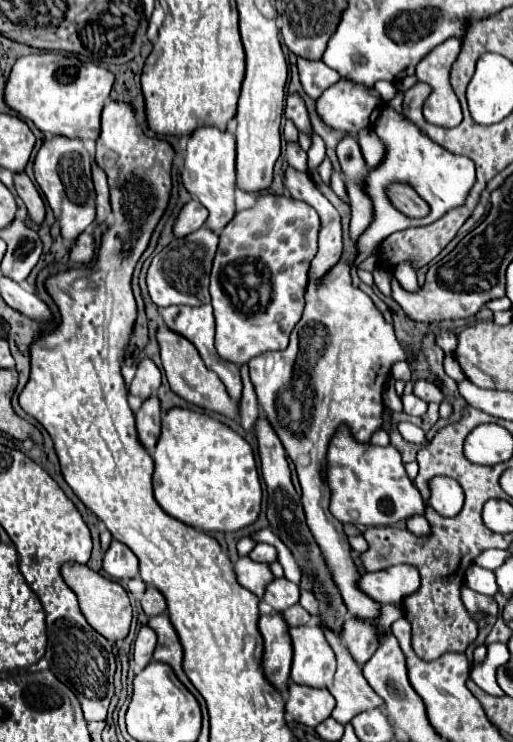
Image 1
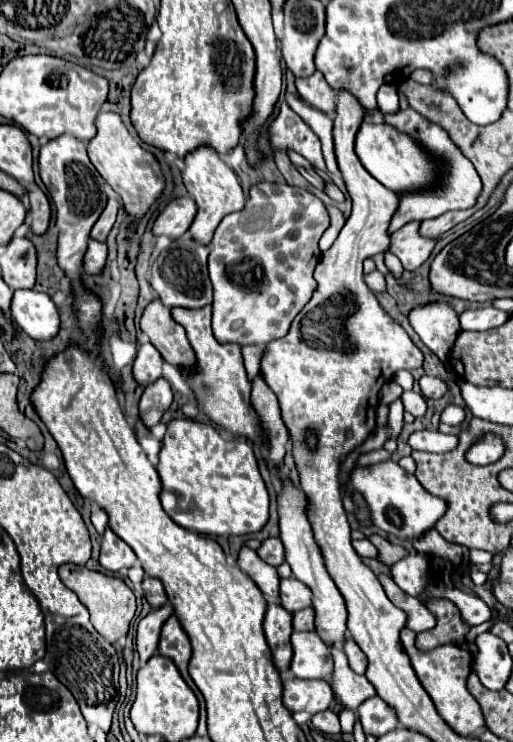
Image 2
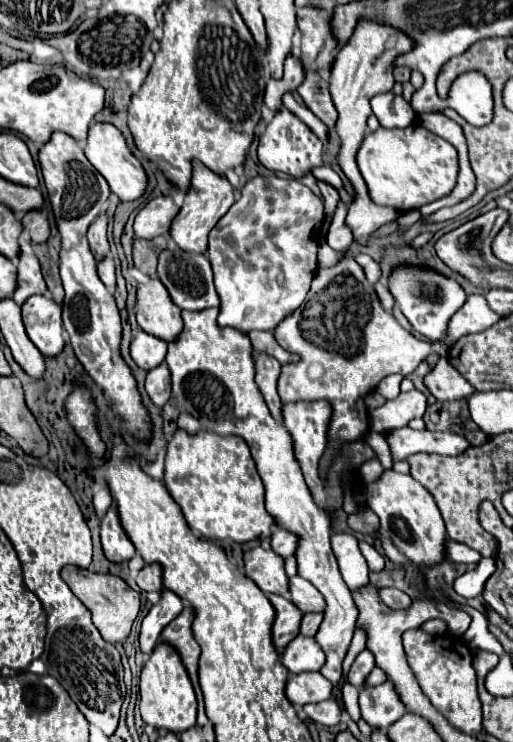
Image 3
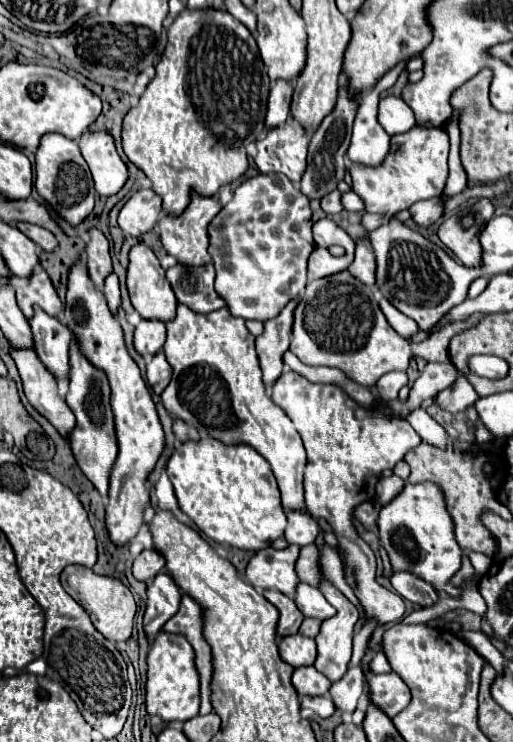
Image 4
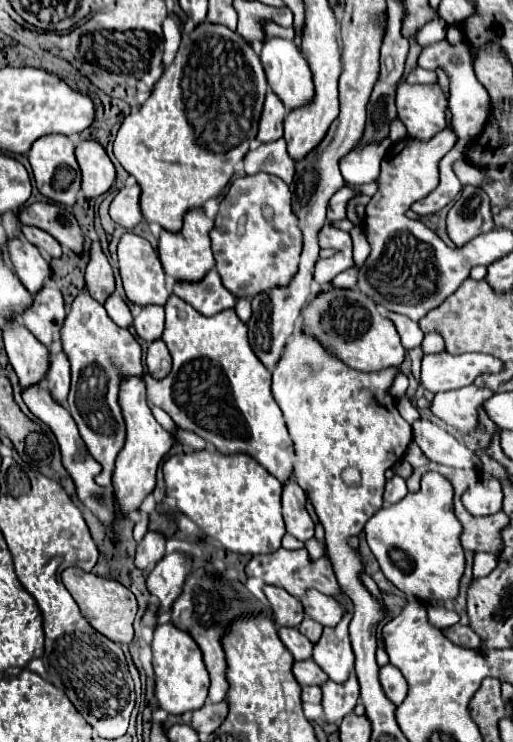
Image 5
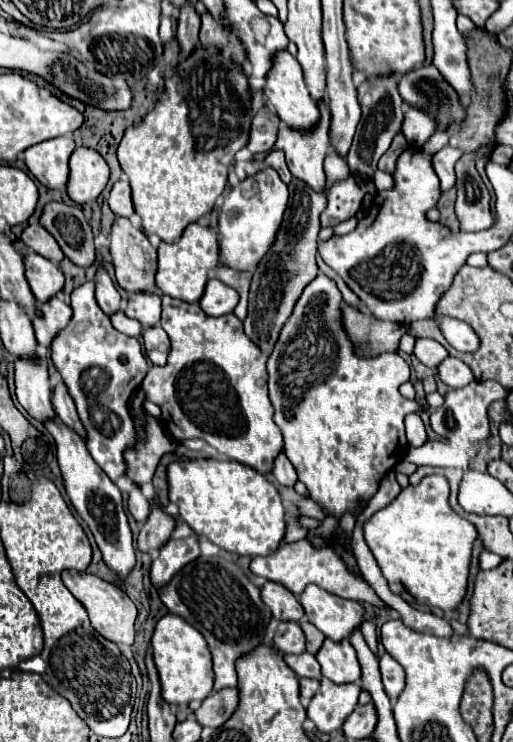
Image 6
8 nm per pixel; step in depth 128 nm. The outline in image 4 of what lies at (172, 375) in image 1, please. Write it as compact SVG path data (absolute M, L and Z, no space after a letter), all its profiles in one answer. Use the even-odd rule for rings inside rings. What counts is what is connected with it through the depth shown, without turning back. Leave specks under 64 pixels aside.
M134 244L128 252L128 268L126 268L126 286L130 294L132 306L140 312L142 318L158 318L162 322L168 322L176 316L178 300L166 280L166 272L160 266L156 254L146 244Z

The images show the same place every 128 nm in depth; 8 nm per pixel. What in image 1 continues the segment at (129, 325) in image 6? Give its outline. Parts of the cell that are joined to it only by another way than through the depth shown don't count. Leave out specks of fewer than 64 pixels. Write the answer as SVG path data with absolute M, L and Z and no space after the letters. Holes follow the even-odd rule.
M86 230L80 234L80 238L76 240L72 252L70 252L70 260L74 262L80 262L80 264L88 264L92 262L96 254L96 246L94 246L94 234L92 230Z

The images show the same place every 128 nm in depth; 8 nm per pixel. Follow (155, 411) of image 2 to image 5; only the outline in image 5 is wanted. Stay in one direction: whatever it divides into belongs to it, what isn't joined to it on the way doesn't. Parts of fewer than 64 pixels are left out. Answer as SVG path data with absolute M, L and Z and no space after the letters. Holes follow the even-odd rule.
M154 340L148 344L148 352L146 352L146 366L148 372L154 378L164 378L170 372L170 352L164 344L164 340Z

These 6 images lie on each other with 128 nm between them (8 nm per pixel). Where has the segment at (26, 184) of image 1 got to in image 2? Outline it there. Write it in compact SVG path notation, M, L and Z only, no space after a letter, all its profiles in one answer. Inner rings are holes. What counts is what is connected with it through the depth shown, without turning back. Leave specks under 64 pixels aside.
M38 186L28 188L28 198L30 198L30 214L32 214L30 230L34 234L44 234L50 224L50 202Z

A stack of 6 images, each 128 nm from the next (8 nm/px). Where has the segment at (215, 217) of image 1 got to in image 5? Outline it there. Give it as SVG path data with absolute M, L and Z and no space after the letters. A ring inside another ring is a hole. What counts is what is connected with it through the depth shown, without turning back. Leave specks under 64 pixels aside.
M202 208L190 210L184 216L184 228L178 234L172 234L168 230L162 230L160 234L160 242L158 242L158 256L164 268L164 274L176 282L198 282L204 278L204 274L208 274L214 268L214 256L210 250L210 230L212 230L214 222L208 220L208 216L204 214Z

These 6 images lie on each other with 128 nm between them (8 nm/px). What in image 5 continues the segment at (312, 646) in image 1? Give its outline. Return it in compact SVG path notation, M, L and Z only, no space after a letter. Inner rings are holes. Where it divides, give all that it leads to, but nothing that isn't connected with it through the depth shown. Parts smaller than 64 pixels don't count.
M278 628L282 644L292 652L294 660L312 658L312 644L298 632L298 628Z

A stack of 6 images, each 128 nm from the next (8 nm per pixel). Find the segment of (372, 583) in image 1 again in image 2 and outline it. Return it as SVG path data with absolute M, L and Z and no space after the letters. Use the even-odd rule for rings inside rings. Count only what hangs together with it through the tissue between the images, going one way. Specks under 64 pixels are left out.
M410 554L392 566L392 578L406 594L418 597L430 580L430 562L422 554Z

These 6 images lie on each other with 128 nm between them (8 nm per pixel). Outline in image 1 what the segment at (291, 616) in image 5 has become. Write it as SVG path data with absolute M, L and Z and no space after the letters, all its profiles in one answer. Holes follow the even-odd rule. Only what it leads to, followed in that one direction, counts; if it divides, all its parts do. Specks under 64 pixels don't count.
M266 614L260 616L258 628L264 638L264 674L278 690L286 690L292 664L292 642L288 636L288 624L280 614Z

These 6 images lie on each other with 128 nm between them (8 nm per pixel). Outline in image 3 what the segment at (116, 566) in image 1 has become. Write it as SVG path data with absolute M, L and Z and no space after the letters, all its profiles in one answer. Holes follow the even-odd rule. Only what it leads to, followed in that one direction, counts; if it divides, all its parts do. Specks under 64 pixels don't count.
M114 502L108 508L108 512L104 514L100 528L102 528L100 534L102 534L104 554L110 562L124 562L134 556L132 540L128 540L128 534L124 532L124 528L120 528L120 518L118 518Z

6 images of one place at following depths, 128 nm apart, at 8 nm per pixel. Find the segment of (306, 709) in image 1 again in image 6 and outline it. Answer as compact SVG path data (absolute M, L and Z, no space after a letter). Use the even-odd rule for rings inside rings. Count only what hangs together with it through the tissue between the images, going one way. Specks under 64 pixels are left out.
M286 654L284 662L288 664L288 668L296 674L296 676L306 676L306 678L320 678L320 664L318 660L308 654Z

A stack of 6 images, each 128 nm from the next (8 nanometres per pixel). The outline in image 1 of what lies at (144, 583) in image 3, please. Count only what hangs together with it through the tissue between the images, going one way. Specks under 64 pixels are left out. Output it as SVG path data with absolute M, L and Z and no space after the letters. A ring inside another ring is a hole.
M148 586L140 602L142 602L142 608L144 608L144 612L146 612L148 616L158 616L158 614L164 614L164 612L166 612L164 594L162 594L158 588Z

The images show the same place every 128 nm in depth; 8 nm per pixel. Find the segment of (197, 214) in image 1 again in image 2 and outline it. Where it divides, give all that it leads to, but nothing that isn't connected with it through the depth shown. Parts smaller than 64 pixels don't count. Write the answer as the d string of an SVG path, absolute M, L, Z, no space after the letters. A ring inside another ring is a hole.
M188 196L174 198L156 216L156 220L152 224L152 234L178 238L190 228L194 216L196 216L196 204L192 198L188 198Z

